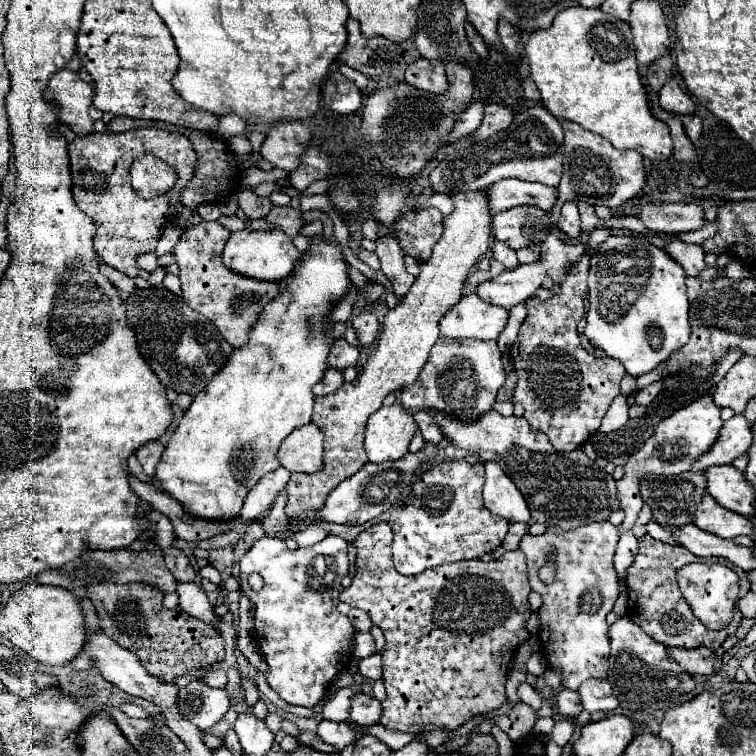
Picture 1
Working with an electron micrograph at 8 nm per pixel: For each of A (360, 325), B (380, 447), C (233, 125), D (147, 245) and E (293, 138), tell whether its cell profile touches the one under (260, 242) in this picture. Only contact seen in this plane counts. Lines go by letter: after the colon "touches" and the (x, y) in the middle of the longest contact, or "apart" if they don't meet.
A: apart
B: apart
C: apart
D: apart
E: apart

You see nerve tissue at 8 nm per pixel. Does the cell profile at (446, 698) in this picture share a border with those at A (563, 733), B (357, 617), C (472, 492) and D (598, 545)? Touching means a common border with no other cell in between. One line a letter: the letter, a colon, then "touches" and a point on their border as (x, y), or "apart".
A: apart
B: touches (366, 614)
C: touches (425, 569)
D: touches (527, 568)

